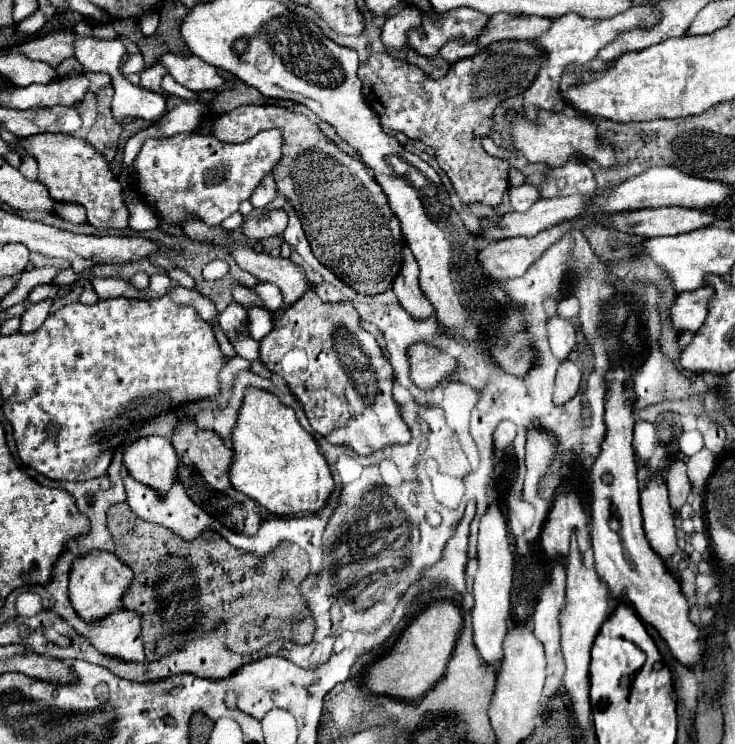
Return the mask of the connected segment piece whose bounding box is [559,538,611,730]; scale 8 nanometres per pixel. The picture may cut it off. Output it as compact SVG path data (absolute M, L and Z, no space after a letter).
M571 538L571 550L565 562L567 570L567 584L565 584L565 606L559 614L561 624L561 648L565 656L565 678L563 688L571 698L573 712L581 724L581 728L591 726L591 700L589 700L589 662L591 662L591 648L595 636L611 610L611 598L607 598L607 586L599 582L599 574L595 568L587 568L583 562L583 554L579 554L575 538Z

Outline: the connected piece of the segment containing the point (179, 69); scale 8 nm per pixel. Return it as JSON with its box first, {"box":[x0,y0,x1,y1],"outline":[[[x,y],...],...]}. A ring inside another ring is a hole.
{"box":[159,52,225,92],"outline":[[[167,52],[159,60],[167,66],[169,74],[179,84],[183,84],[185,88],[189,88],[193,92],[201,92],[201,90],[215,90],[215,92],[219,92],[221,86],[225,84],[225,80],[217,74],[215,66],[205,64],[197,56],[181,58],[181,56],[175,56],[175,54]]]}

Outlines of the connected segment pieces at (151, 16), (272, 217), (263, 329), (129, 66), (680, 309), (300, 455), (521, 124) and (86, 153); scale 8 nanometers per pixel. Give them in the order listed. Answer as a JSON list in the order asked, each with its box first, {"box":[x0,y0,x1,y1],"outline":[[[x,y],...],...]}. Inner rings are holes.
[{"box":[139,10,159,36],"outline":[[[157,10],[145,12],[145,14],[143,14],[143,18],[139,20],[141,32],[143,32],[145,36],[151,36],[151,34],[157,30],[157,24],[159,24],[159,12],[157,12]]]},{"box":[243,210,287,240],"outline":[[[269,210],[263,216],[255,216],[243,222],[243,234],[247,238],[255,238],[255,240],[263,240],[269,236],[279,236],[283,234],[287,226],[287,212],[285,210]]]},{"box":[247,306,273,340],"outline":[[[249,306],[247,308],[247,318],[249,318],[249,334],[255,340],[261,340],[273,326],[271,312],[261,308],[261,306]]]},{"box":[123,52,143,74],"outline":[[[139,52],[139,54],[131,54],[129,58],[127,58],[127,62],[123,64],[123,74],[129,74],[129,72],[141,72],[143,70],[143,54]]]},{"box":[671,286,715,332],"outline":[[[703,286],[699,290],[679,294],[671,308],[673,324],[681,332],[685,332],[685,330],[697,332],[707,318],[707,306],[709,306],[709,300],[713,298],[713,292],[715,290],[711,286]]]},{"box":[229,386,333,516],"outline":[[[251,386],[247,390],[245,400],[241,404],[237,422],[233,426],[231,434],[231,448],[233,448],[233,460],[229,466],[229,480],[235,490],[243,492],[245,496],[253,498],[259,506],[263,506],[273,516],[295,516],[295,514],[307,514],[307,512],[319,512],[323,504],[327,502],[331,490],[333,490],[333,478],[329,472],[329,466],[325,458],[321,456],[313,436],[301,428],[301,424],[295,418],[293,408],[279,402],[279,398],[267,390],[259,390]]]},{"box":[505,110,615,168],"outline":[[[507,110],[505,120],[509,122],[511,128],[511,142],[513,142],[513,150],[521,156],[525,156],[529,162],[547,162],[549,166],[561,166],[565,164],[569,158],[573,156],[589,156],[593,160],[597,160],[603,168],[613,166],[615,164],[615,154],[611,150],[611,146],[603,146],[597,140],[597,132],[595,126],[581,118],[581,116],[569,116],[565,112],[547,112],[547,110],[539,110],[535,122],[531,122],[523,110]]]},{"box":[17,134,127,228],"outline":[[[35,134],[35,138],[19,138],[17,146],[31,154],[39,164],[39,182],[47,186],[57,202],[79,202],[87,210],[87,222],[95,228],[127,228],[127,208],[123,202],[123,186],[111,174],[101,152],[71,134]]]}]

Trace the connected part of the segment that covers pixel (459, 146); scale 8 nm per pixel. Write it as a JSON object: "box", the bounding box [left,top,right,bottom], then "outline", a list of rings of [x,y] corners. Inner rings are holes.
{"box":[359,40,539,206],"outline":[[[531,40],[499,42],[477,56],[455,62],[447,76],[431,80],[417,66],[389,54],[371,54],[359,78],[369,106],[379,114],[381,126],[421,140],[435,150],[439,168],[449,176],[457,196],[469,202],[497,206],[509,188],[505,160],[489,156],[477,138],[491,130],[491,114],[499,100],[521,94],[539,70],[539,50]]]}

